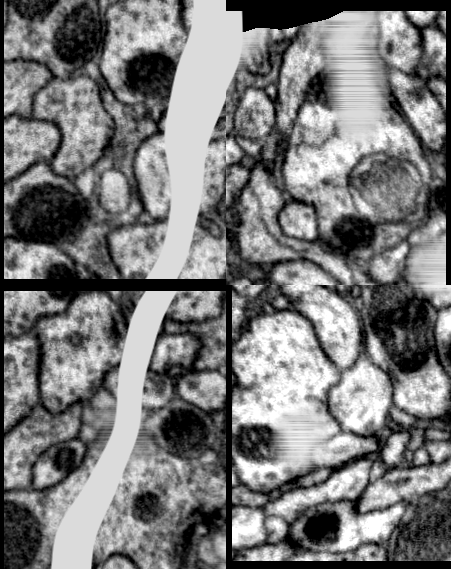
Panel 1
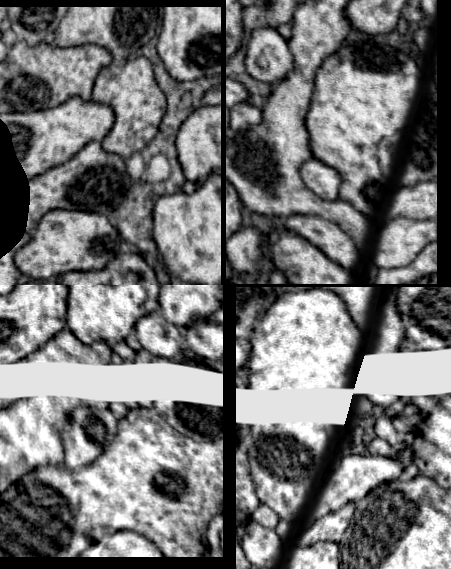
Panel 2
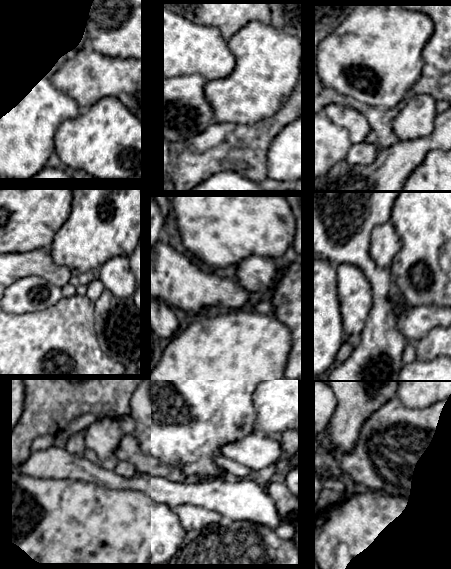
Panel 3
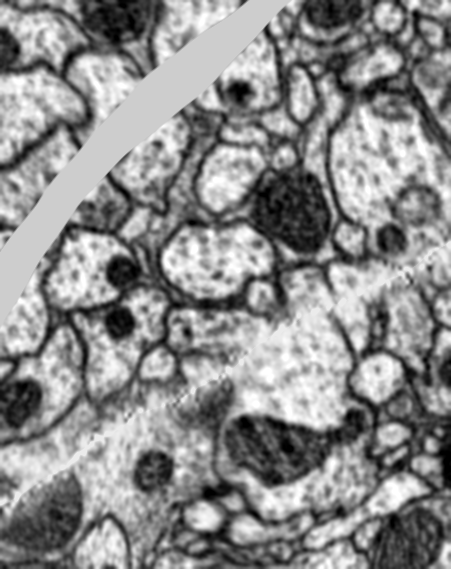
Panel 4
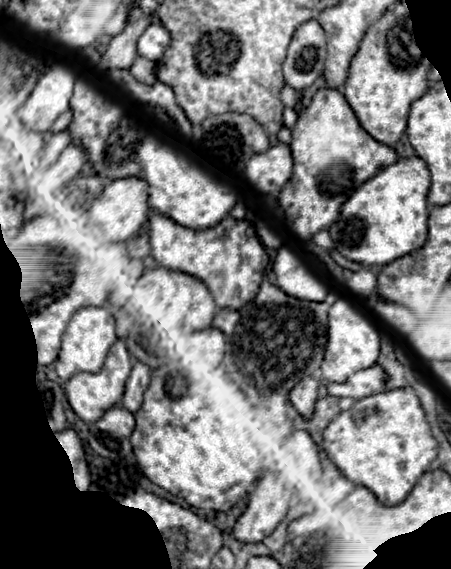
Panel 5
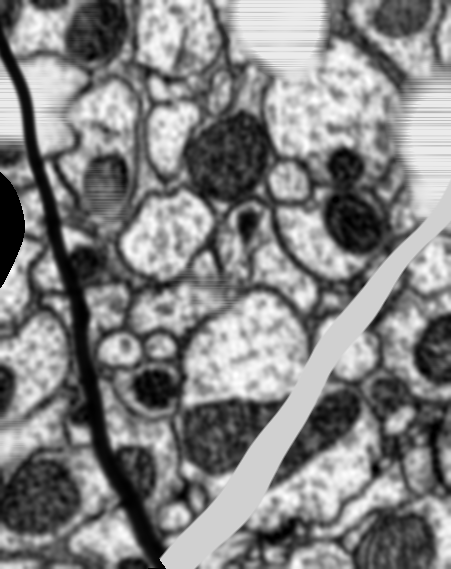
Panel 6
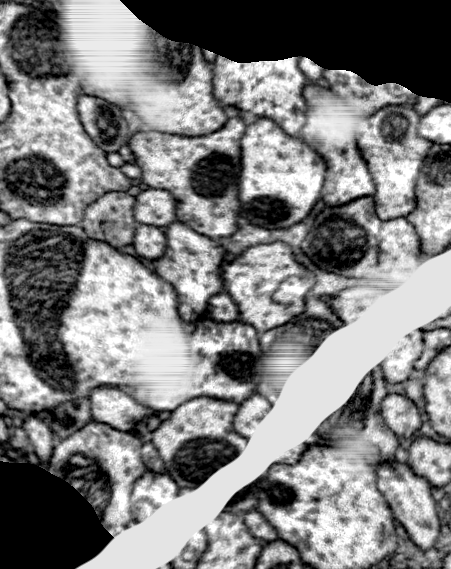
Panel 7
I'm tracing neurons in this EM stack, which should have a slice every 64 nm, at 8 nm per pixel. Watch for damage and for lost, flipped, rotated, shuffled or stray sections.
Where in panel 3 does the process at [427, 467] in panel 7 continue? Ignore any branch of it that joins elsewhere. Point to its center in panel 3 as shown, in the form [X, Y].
[416, 121]

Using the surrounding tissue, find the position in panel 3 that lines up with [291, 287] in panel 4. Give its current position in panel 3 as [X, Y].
[286, 275]

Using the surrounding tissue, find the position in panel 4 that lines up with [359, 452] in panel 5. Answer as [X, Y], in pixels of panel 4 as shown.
[258, 65]

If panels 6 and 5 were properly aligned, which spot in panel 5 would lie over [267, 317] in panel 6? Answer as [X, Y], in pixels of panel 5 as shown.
[197, 199]

